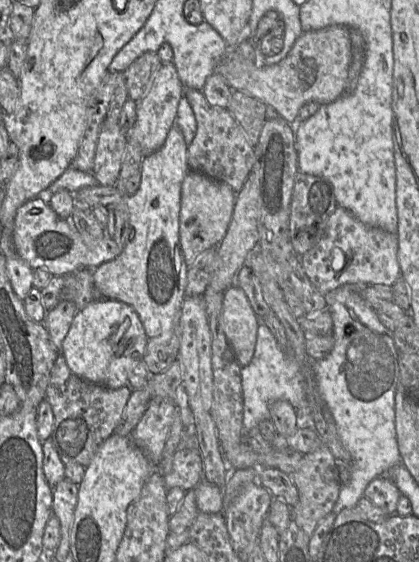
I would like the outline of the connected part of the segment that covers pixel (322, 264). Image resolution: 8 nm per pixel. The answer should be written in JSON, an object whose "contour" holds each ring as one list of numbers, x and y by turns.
{"contour":[[340,206,328,218,319,241,300,259,307,277,323,295,343,285,392,287,401,277,397,234,368,226]]}

